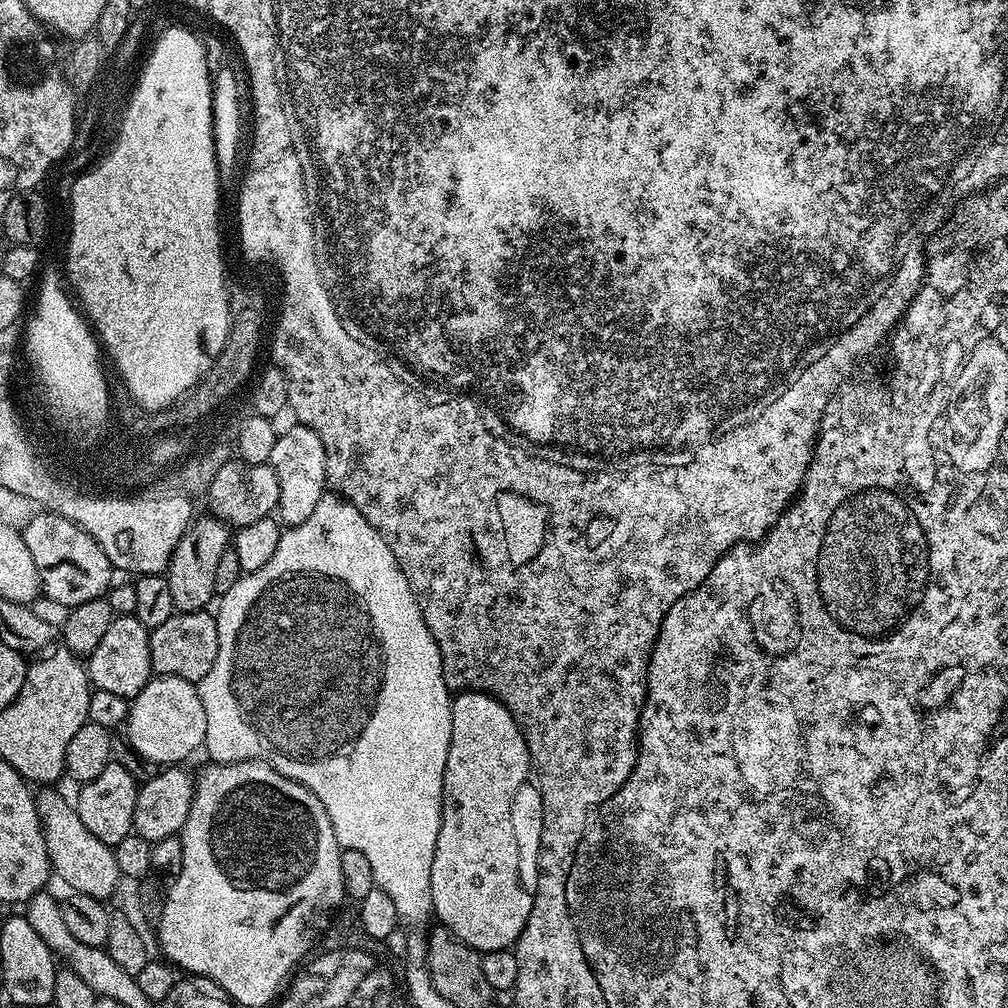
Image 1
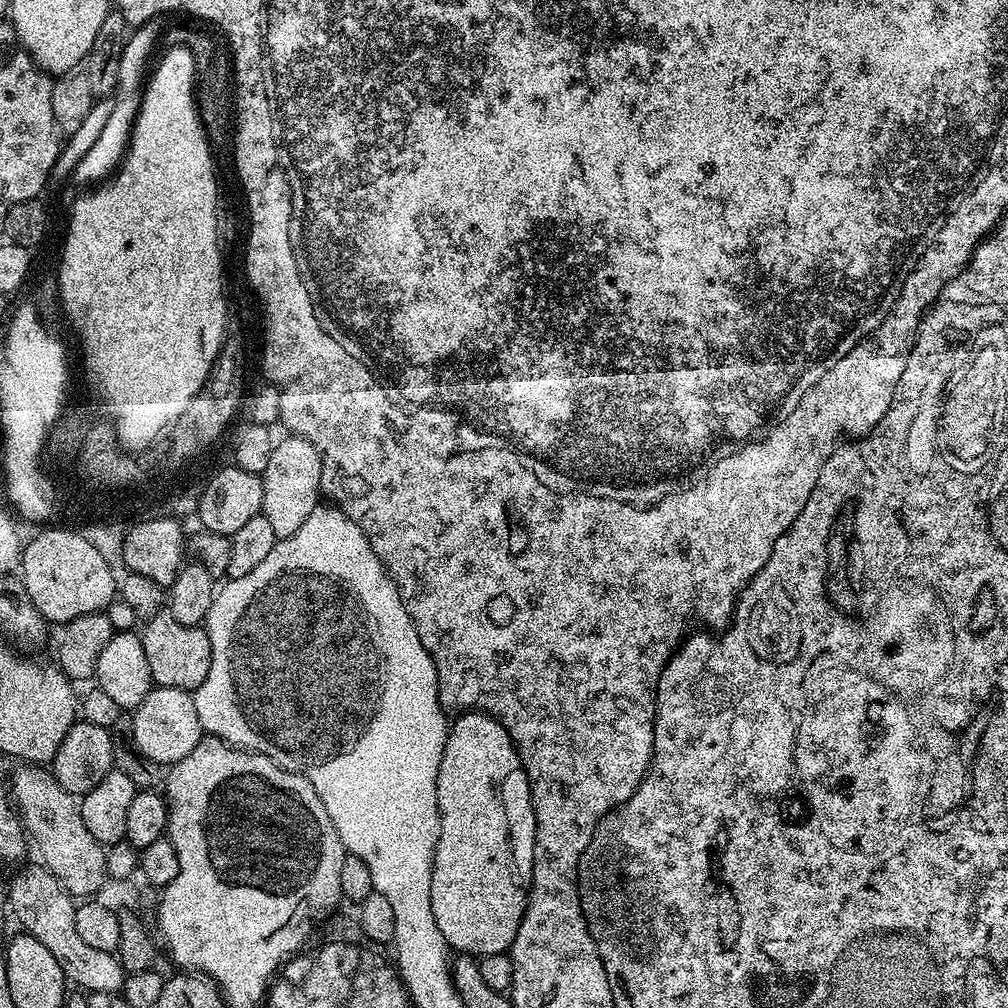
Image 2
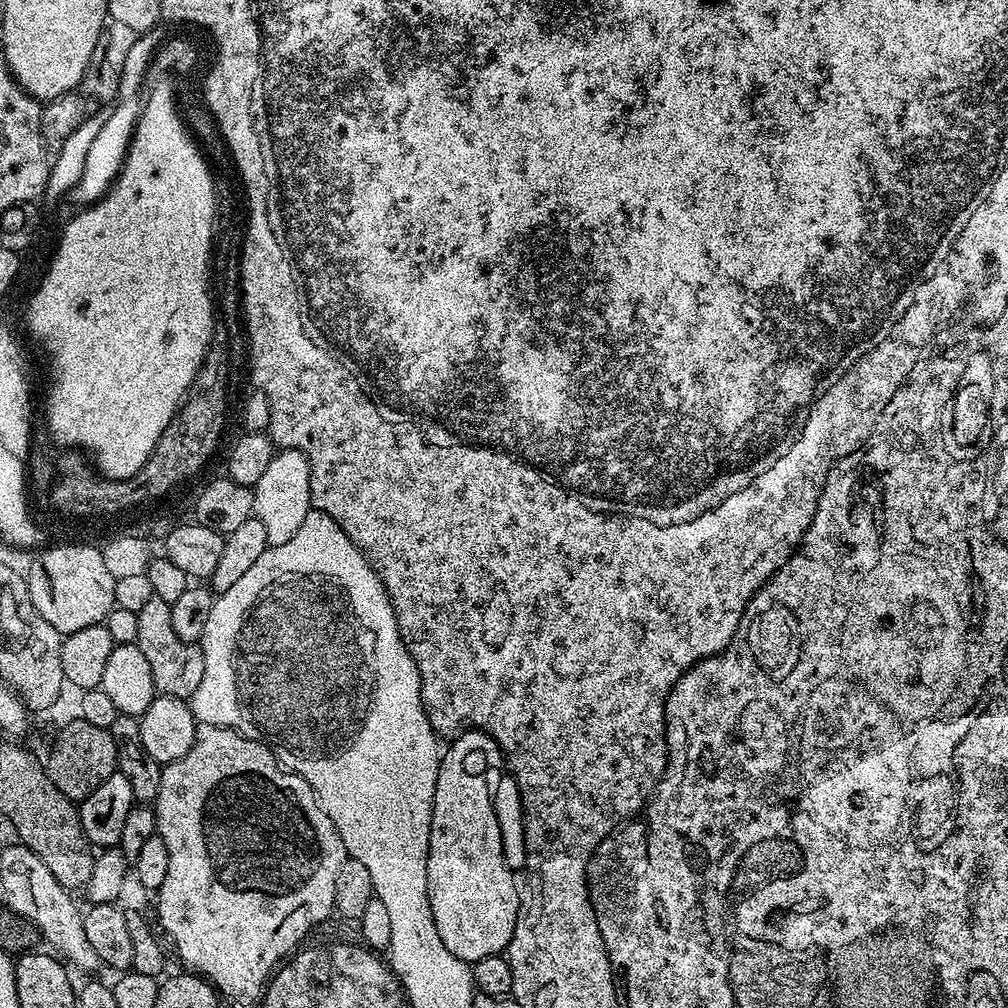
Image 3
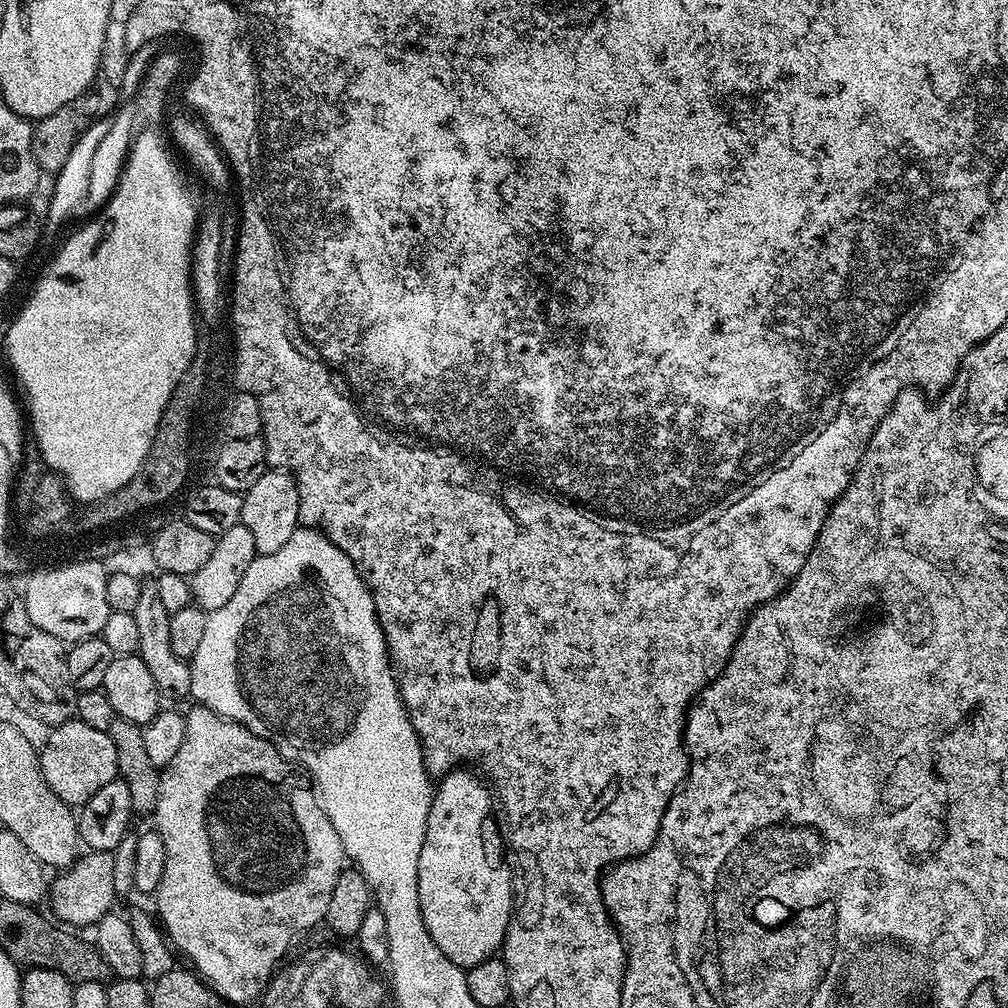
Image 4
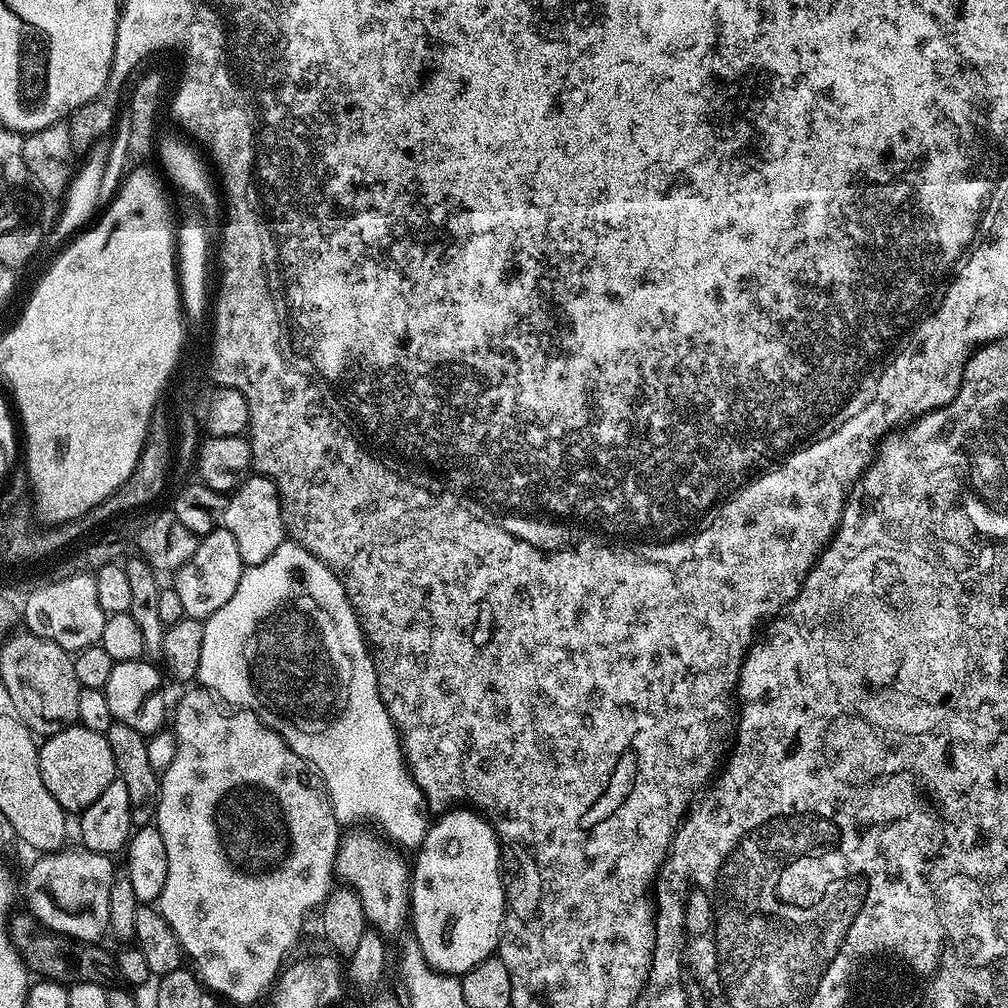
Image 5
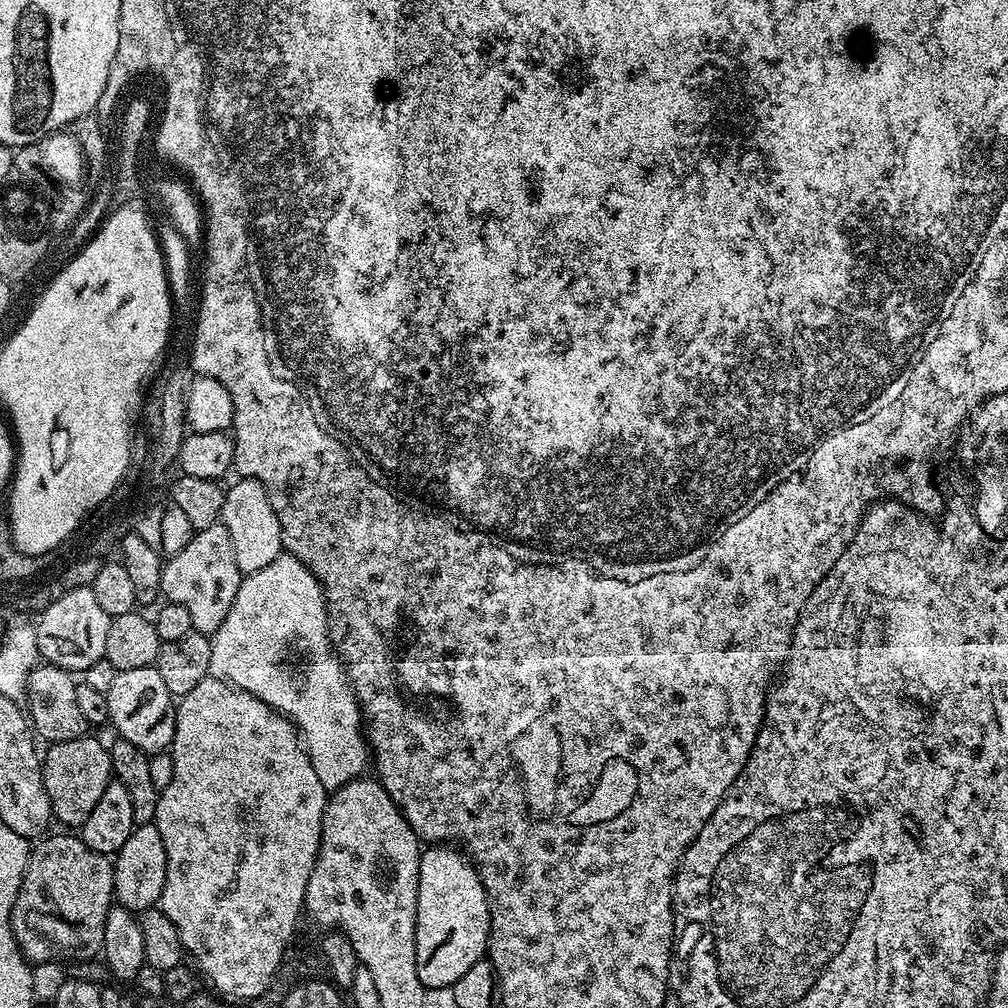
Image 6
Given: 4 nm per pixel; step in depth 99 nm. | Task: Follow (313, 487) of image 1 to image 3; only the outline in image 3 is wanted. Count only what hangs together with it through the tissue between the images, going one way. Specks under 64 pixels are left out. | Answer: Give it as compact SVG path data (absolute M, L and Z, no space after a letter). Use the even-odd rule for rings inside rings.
M297 448L277 451L262 478L258 478L252 488L252 515L262 522L269 545L282 546L282 542L290 542L290 538L298 534L302 522L306 522L311 508L310 470L304 453Z

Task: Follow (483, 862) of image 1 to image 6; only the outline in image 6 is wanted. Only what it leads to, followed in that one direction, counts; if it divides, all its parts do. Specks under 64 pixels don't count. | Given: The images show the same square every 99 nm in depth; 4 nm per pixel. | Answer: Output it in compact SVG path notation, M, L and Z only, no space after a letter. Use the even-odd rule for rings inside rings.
M428 846L420 853L416 915L416 965L424 989L451 988L474 962L485 959L492 915L475 864L452 846Z

